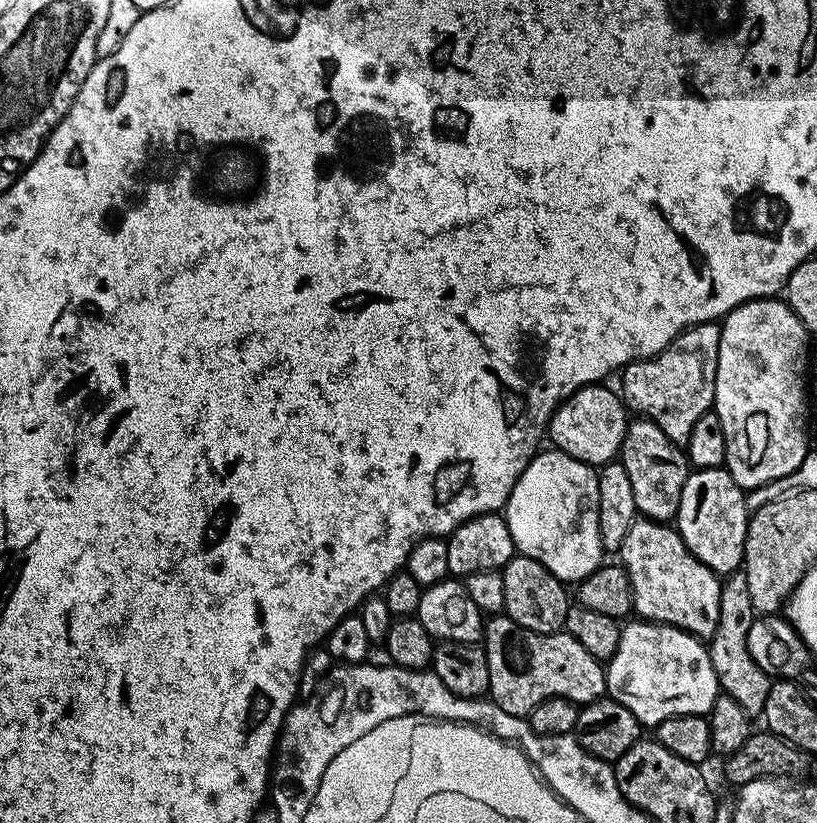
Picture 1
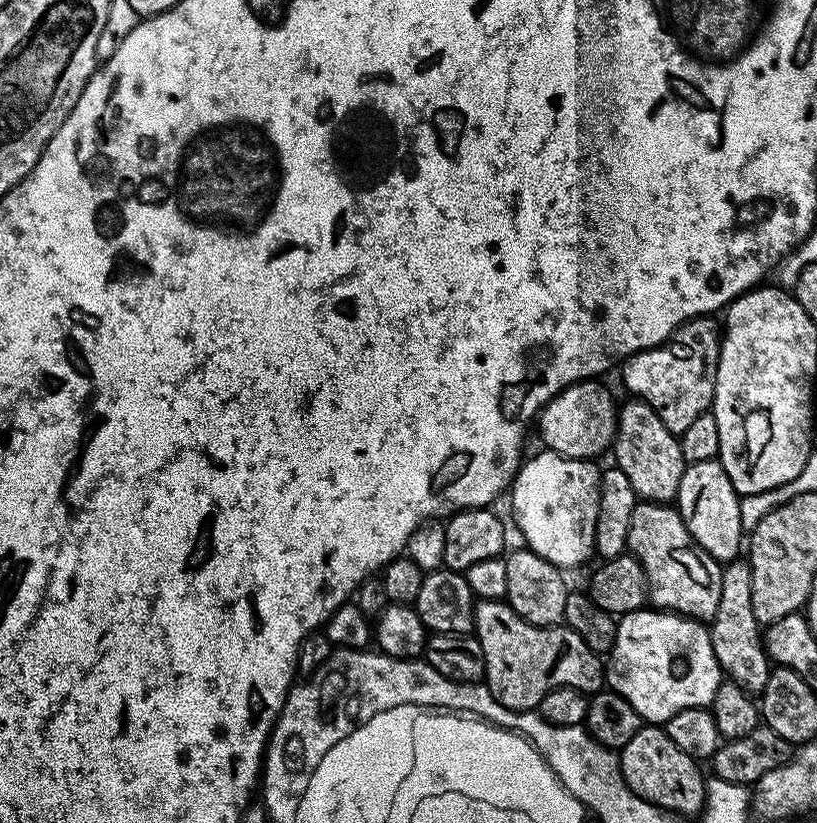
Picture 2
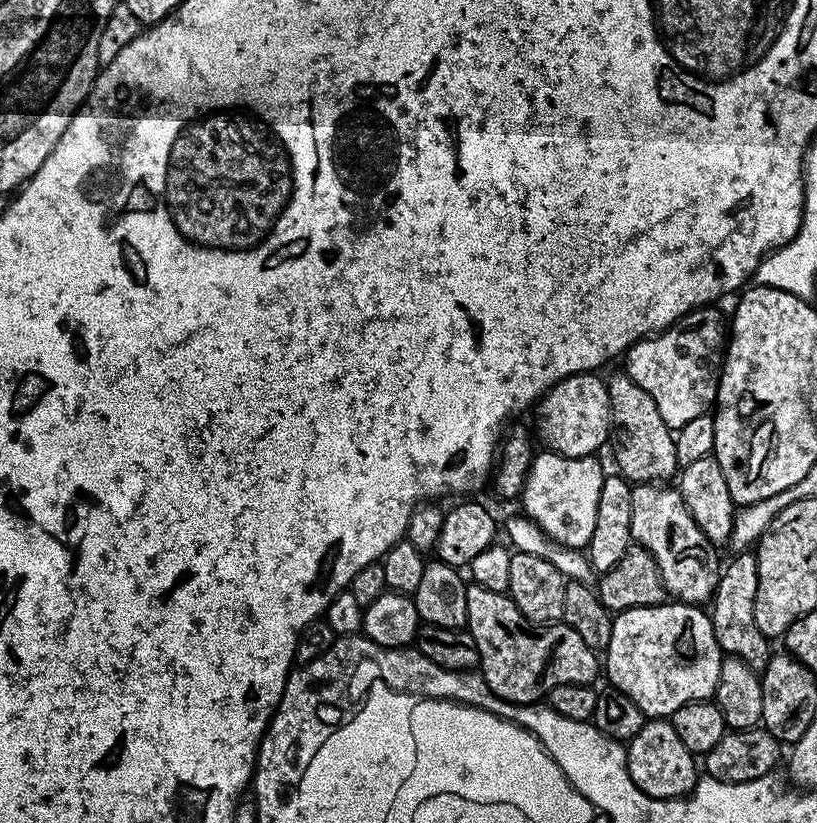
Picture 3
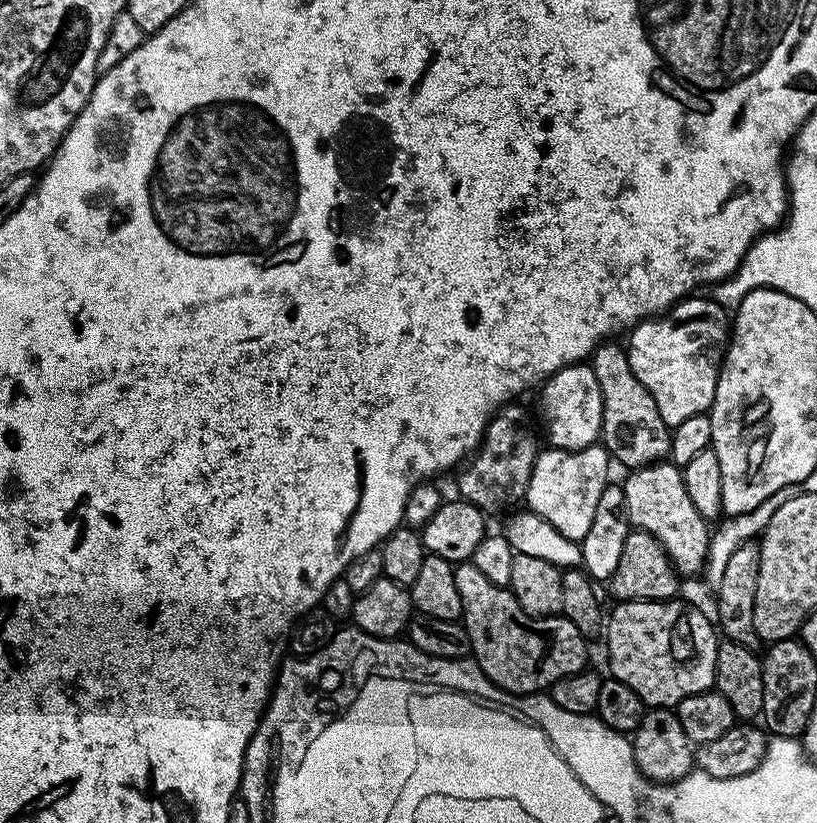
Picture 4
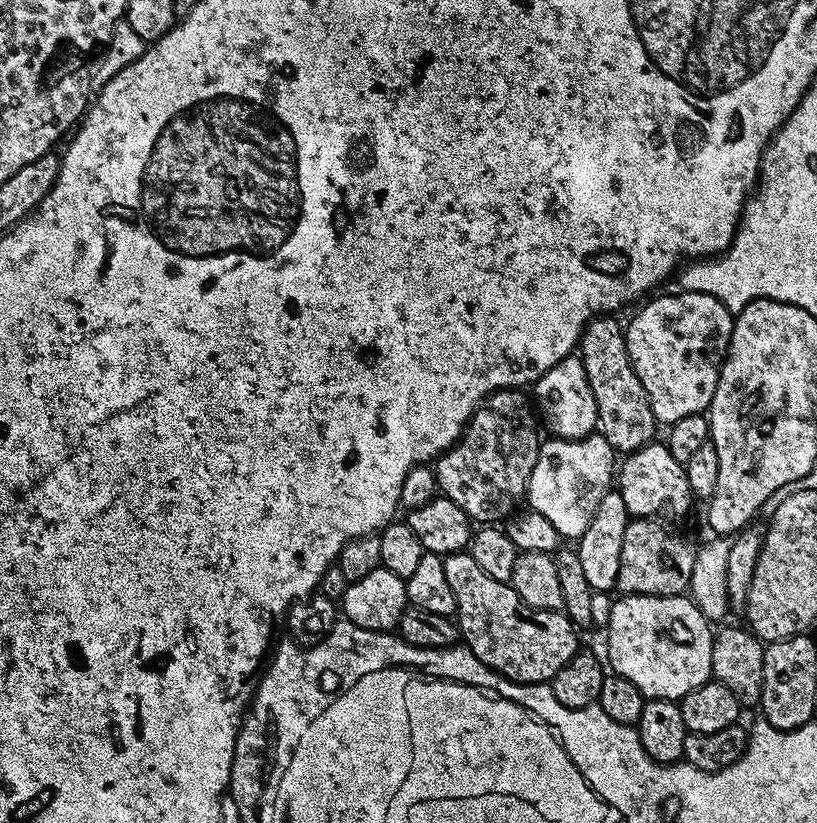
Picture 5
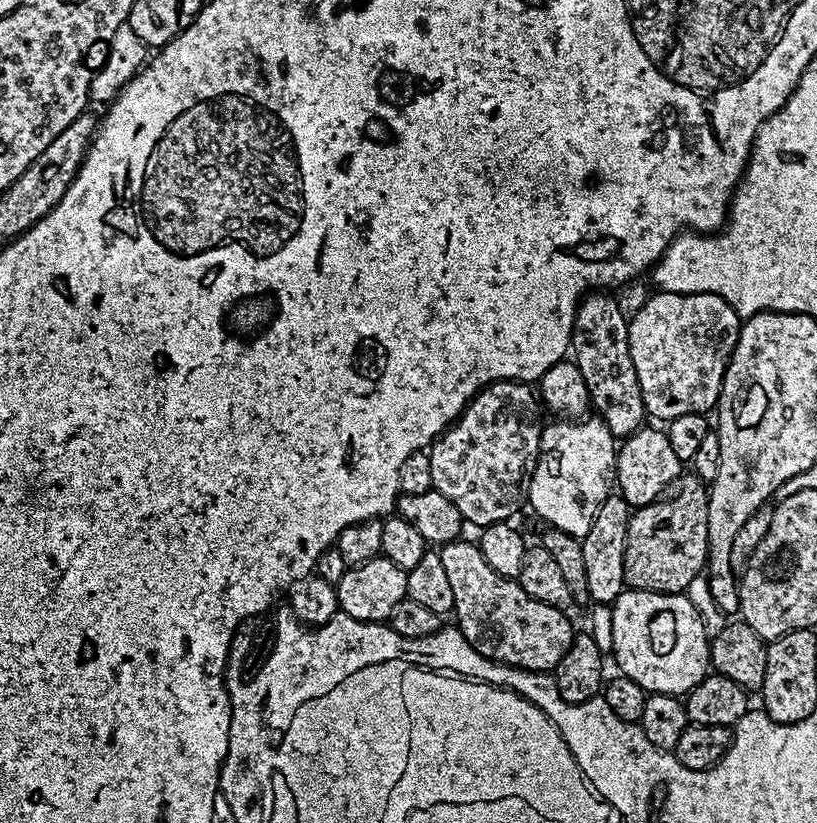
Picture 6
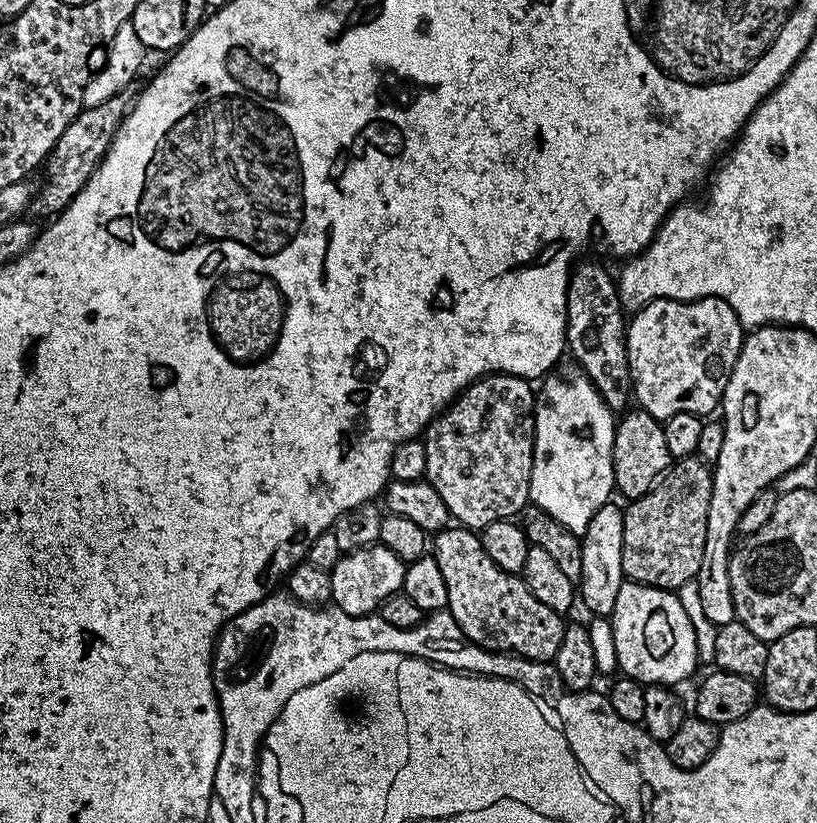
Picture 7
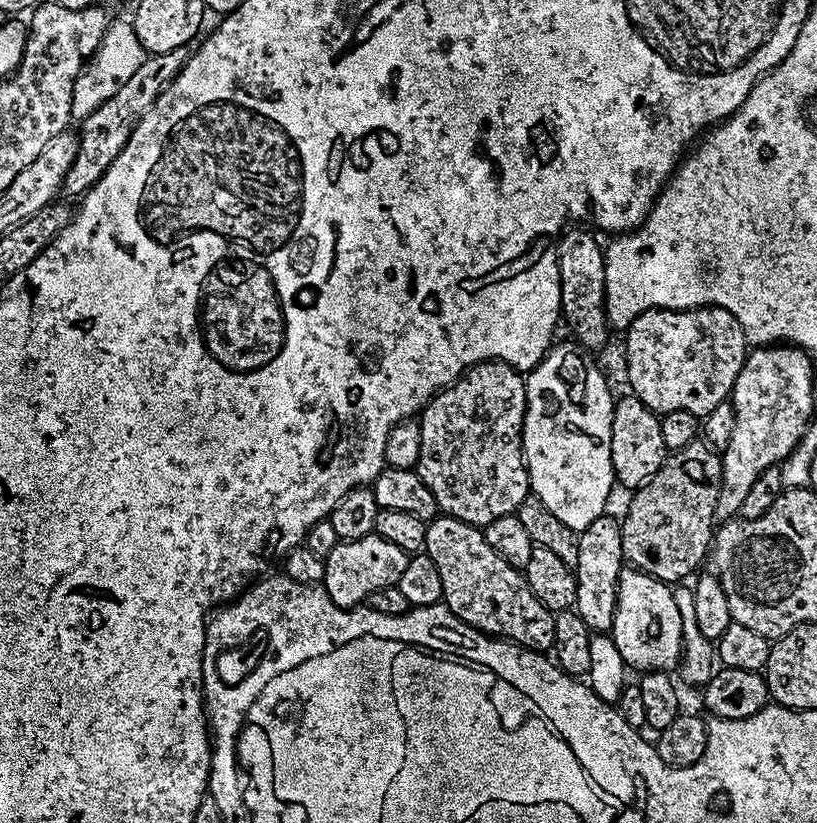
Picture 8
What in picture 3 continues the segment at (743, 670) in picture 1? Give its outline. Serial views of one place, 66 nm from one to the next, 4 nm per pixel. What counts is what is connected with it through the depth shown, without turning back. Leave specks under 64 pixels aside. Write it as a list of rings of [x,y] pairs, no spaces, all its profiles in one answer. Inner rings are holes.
[[[745,550],[737,552],[731,557],[733,560],[720,569],[716,593],[710,601],[710,615],[714,638],[718,642],[721,653],[742,658],[746,666],[755,672],[763,672],[768,659],[774,654],[769,637],[758,630],[758,622],[754,622],[754,598],[758,598],[758,562],[755,551]]]

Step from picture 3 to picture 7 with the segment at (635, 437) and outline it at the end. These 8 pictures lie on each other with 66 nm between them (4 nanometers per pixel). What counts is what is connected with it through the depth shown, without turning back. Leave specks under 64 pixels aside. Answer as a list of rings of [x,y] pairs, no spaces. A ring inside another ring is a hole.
[[[581,261],[569,273],[564,338],[567,351],[576,359],[573,361],[588,375],[606,406],[613,413],[623,413],[629,407],[628,396],[630,400],[633,391],[632,371],[628,369],[626,312],[620,302],[617,281],[594,262]]]

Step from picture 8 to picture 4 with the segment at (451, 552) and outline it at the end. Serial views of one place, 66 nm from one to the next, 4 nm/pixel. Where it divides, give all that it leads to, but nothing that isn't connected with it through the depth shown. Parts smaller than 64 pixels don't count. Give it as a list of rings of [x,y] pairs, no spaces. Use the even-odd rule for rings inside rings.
[[[471,562],[461,563],[456,568],[454,582],[458,586],[458,595],[462,597],[462,623],[472,643],[474,662],[486,674],[489,682],[500,681],[506,688],[530,694],[532,691],[543,692],[551,689],[562,678],[583,672],[589,667],[589,641],[578,630],[578,626],[574,626],[574,622],[567,620],[564,615],[526,614],[526,610],[518,606],[518,598],[514,598],[511,588],[503,588],[490,582],[490,578],[486,578],[486,574],[482,574],[482,570],[478,570]]]

